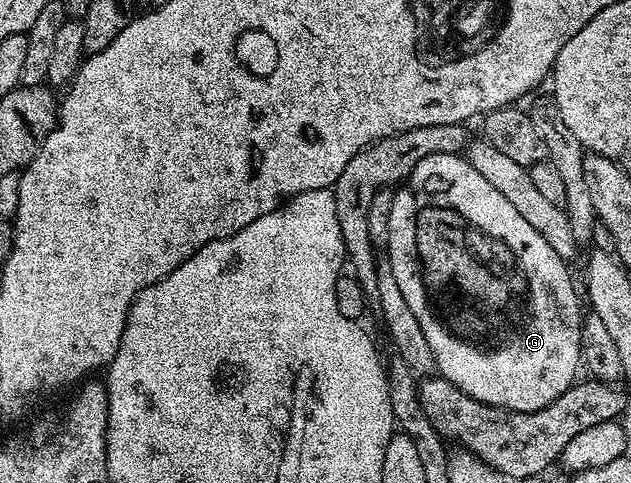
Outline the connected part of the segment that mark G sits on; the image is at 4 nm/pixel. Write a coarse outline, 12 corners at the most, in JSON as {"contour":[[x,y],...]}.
{"contour":[[464,155],[394,191],[437,372],[509,412],[578,379],[570,265]]}

